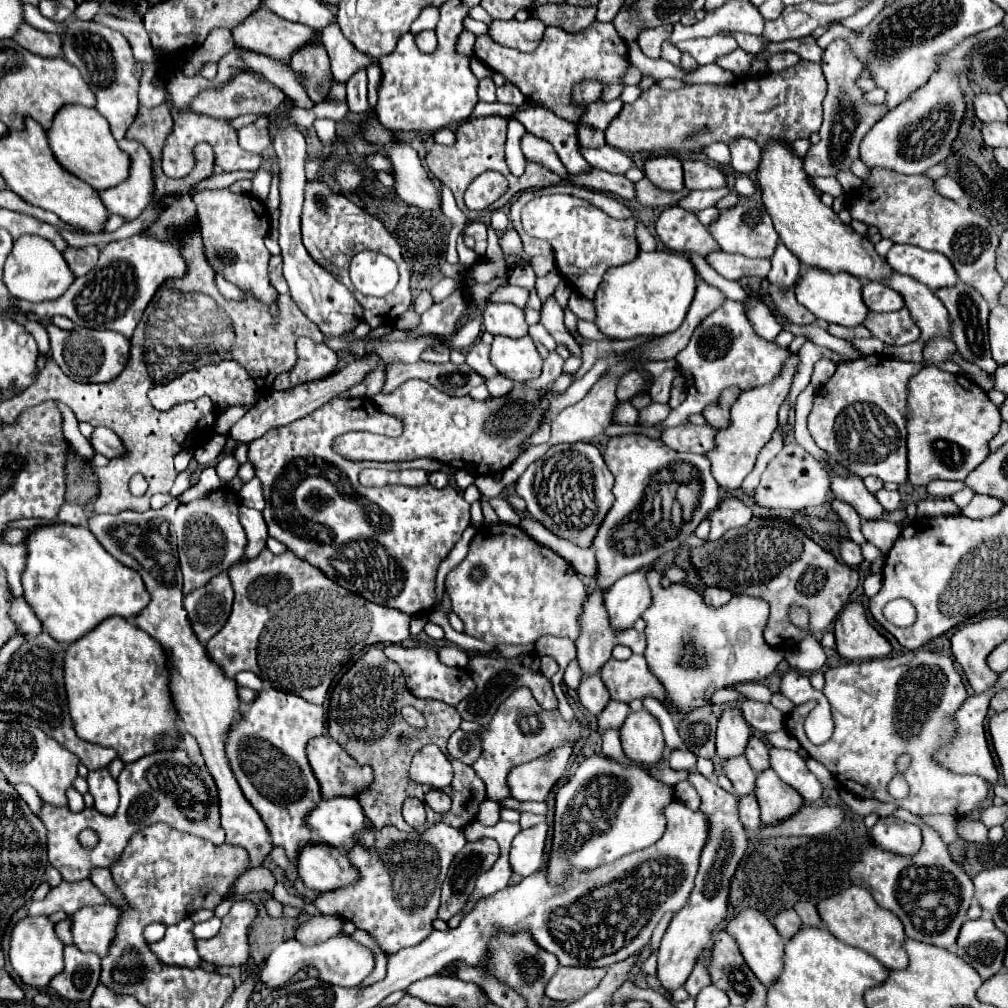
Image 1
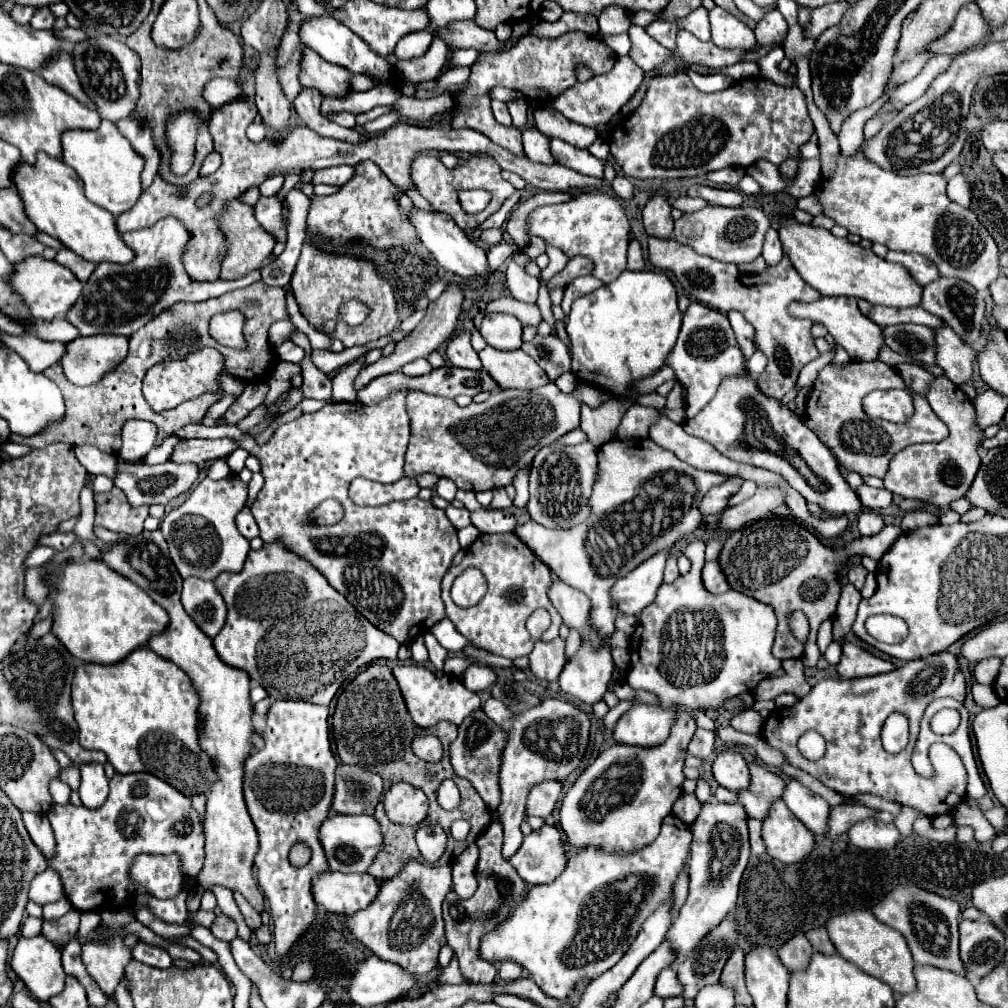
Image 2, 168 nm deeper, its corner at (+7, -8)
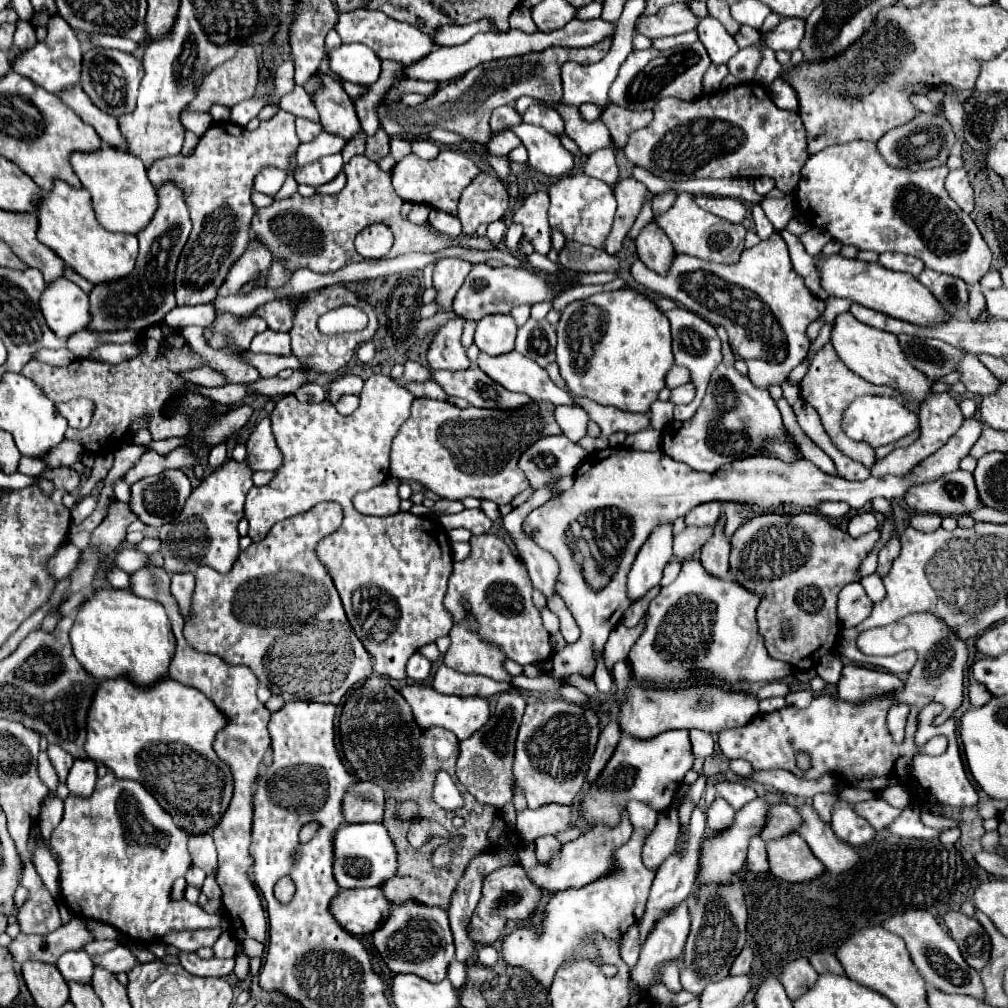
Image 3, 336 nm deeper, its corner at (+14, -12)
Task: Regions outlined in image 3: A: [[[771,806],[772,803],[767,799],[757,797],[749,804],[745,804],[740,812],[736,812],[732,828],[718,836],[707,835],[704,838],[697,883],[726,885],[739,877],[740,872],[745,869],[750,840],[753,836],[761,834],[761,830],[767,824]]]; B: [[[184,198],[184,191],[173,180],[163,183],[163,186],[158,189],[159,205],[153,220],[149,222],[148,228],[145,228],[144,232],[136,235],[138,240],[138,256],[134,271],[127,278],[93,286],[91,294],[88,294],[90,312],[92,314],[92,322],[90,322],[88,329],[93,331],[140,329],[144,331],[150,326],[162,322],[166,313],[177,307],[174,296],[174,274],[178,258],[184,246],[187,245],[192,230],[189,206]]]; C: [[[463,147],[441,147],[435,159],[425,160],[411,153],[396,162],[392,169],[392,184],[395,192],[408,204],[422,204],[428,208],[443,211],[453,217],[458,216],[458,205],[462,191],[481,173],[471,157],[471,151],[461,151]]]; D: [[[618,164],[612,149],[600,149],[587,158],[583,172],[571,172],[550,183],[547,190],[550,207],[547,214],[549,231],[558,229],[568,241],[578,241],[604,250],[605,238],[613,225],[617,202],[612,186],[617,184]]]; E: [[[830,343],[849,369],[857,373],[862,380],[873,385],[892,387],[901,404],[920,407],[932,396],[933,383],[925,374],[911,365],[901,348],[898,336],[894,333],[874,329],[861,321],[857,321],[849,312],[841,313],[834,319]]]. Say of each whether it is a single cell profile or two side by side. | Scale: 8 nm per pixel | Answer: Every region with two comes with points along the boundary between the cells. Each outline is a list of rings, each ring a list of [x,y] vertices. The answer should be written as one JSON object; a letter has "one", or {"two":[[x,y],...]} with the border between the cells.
{"A":"one","B":"one","C":"one","D":{"two":[[583,172],[603,180],[611,186]]},"E":"one"}

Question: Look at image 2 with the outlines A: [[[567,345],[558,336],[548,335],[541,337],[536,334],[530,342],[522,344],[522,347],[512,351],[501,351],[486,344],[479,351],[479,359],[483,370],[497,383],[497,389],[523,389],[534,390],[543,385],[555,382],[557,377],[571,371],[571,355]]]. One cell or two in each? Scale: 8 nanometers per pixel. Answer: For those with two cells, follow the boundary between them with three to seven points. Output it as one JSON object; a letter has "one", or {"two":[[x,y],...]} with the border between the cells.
{"A":{"two":[[521,347],[535,360],[551,381]]}}

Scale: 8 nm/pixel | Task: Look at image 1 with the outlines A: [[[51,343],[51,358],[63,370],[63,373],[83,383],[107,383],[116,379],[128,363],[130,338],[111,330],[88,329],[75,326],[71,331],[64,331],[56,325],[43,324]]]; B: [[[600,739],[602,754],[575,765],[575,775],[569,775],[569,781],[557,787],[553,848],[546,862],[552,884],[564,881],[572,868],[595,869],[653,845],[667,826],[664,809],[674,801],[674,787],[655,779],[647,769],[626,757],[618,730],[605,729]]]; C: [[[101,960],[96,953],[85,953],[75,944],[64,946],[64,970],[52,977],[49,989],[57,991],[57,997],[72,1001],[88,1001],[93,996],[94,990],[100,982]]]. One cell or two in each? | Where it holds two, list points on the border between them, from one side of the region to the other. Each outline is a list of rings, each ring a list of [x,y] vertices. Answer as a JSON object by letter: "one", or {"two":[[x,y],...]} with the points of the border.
{"A":"one","B":{"two":[[601,754],[623,764],[632,763]]},"C":"one"}

